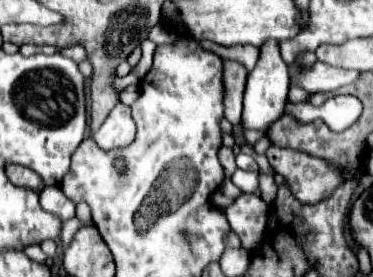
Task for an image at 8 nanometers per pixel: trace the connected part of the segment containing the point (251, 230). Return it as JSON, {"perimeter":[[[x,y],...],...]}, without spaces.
{"perimeter":[[[240,194],[230,206],[224,208],[224,214],[232,230],[240,236],[246,250],[254,250],[254,242],[262,242],[262,226],[266,226],[266,210],[270,206],[254,194]]]}

